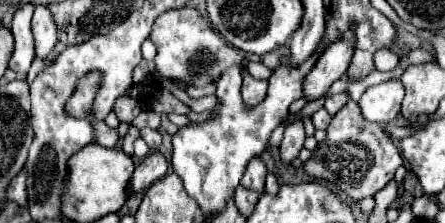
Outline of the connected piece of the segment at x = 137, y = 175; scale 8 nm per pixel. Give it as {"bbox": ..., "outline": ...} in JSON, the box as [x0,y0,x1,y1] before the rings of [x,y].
{"bbox":[129,153,167,197],"outline":[[[149,153],[137,167],[133,173],[133,179],[129,179],[129,197],[135,195],[137,191],[147,189],[153,181],[161,179],[167,173],[167,161],[161,153]]]}

